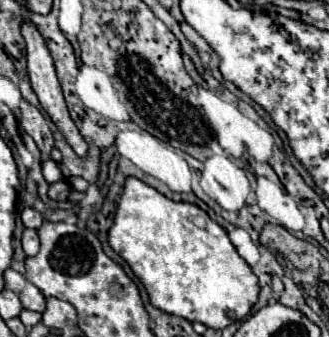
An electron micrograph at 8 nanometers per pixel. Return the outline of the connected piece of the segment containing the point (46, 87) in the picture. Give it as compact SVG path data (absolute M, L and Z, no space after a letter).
M23 22L23 28L21 28L23 36L25 36L25 42L27 42L27 60L29 60L29 66L27 66L27 72L29 72L29 80L31 80L31 86L43 106L43 110L51 116L53 124L61 130L61 134L67 138L67 142L71 144L71 148L79 154L79 156L85 156L87 154L87 144L83 140L83 136L79 134L77 126L73 124L69 112L67 112L67 106L65 106L65 98L63 98L63 92L61 92L61 84L57 80L57 74L55 74L55 66L53 66L53 58L45 46L45 40L41 38L39 30L31 24L31 22Z

